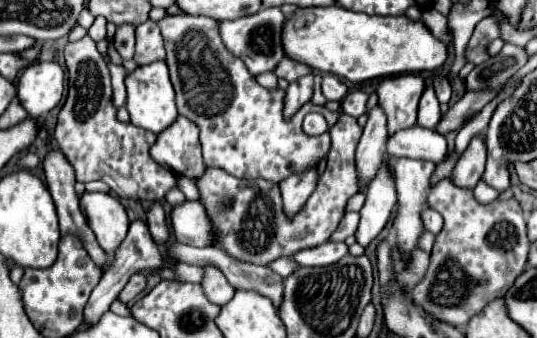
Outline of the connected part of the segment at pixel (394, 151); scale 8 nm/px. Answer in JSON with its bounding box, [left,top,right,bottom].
[387,125,449,165]

